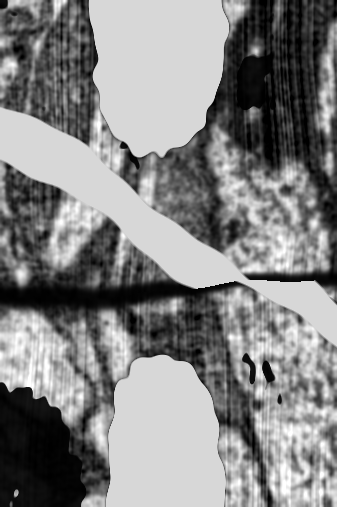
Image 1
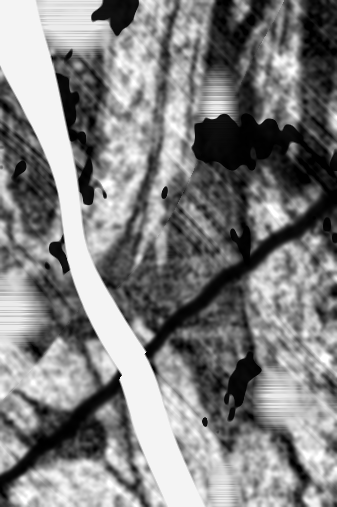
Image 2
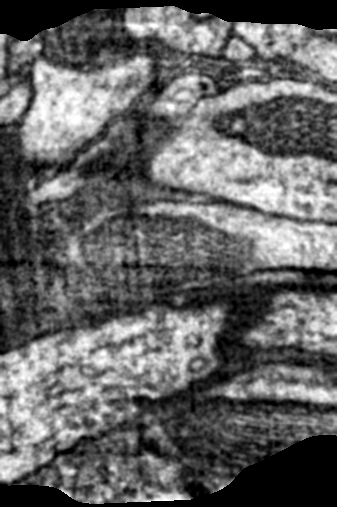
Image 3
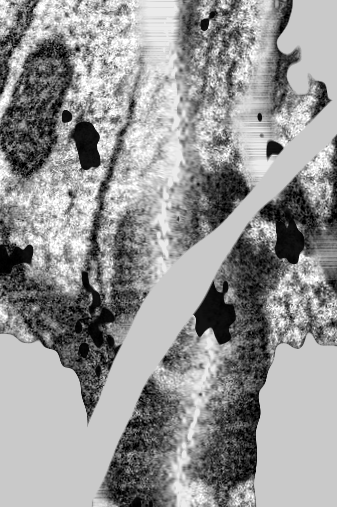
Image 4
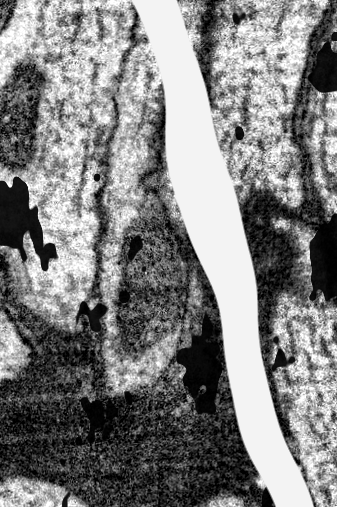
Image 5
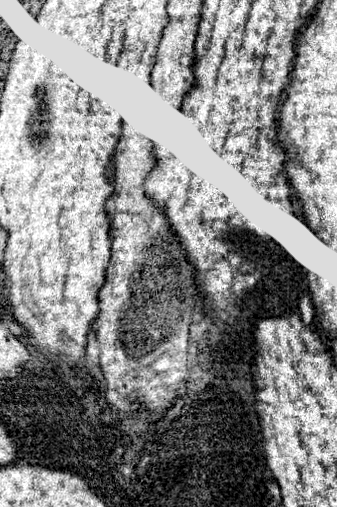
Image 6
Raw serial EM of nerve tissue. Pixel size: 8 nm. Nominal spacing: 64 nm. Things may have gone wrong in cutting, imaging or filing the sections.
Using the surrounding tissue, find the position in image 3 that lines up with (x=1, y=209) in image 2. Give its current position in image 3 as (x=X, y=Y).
(x=232, y=90)

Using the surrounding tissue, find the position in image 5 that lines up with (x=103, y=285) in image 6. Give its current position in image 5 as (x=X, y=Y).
(x=103, y=274)

